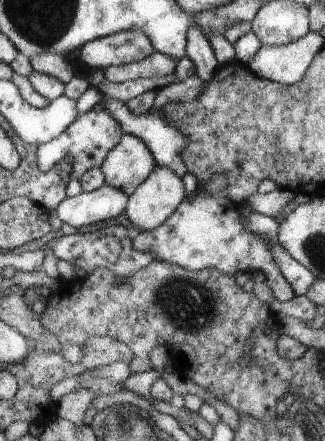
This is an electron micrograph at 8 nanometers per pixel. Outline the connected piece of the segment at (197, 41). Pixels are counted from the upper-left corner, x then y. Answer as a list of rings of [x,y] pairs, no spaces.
[[[192,25],[185,33],[185,56],[194,64],[194,75],[209,81],[217,66],[216,58],[202,32]]]

